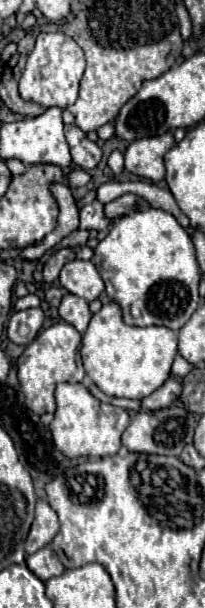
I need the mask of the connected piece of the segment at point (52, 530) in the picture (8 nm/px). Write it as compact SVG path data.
M39 499L37 507L35 507L35 521L33 521L27 541L25 541L25 551L31 555L31 553L39 551L41 547L49 545L51 539L57 535L57 531L59 531L57 513L49 507L47 501Z

